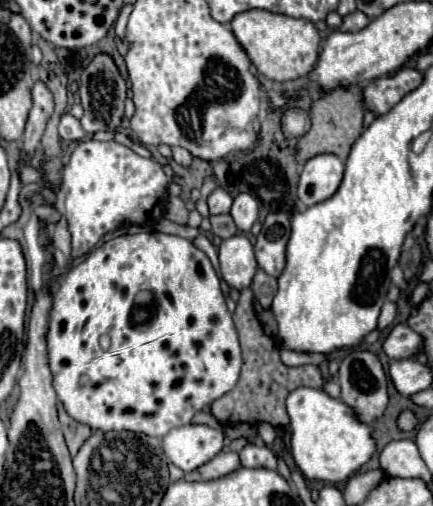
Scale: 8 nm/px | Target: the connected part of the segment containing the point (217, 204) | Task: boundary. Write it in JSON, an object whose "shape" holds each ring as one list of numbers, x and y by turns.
{"shape":[[216,187,210,195,208,195,208,211,210,215,220,215,220,213,228,213,228,209,232,207,232,197,230,193,226,193,222,187]]}

